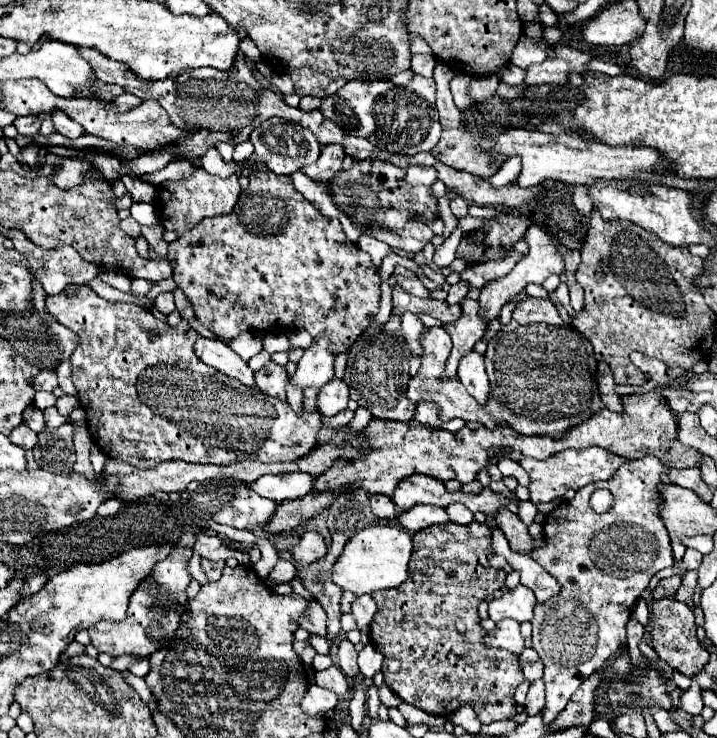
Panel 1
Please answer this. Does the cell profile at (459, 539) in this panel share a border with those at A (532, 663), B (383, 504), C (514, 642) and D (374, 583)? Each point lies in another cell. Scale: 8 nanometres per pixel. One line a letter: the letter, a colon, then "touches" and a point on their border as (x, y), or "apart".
A: touches (520, 668)
B: apart
C: touches (497, 647)
D: touches (407, 569)

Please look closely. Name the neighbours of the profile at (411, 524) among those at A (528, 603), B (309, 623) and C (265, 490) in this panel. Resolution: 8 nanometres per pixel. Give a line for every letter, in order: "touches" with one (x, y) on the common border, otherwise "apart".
A: apart
B: apart
C: apart

